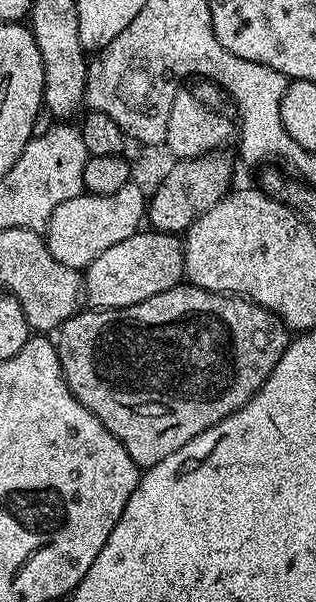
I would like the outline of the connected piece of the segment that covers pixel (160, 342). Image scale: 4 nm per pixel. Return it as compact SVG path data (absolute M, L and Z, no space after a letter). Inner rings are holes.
M188 283L165 290L161 294L153 294L153 298L145 298L145 302L137 302L133 306L83 311L76 311L75 315L64 320L57 329L57 347L63 376L67 379L71 393L103 423L109 434L117 437L121 446L125 446L129 458L133 458L133 462L143 470L161 462L161 458L169 458L173 450L181 450L185 442L193 442L197 434L209 430L209 426L241 410L241 406L245 406L249 398L259 393L269 374L273 374L273 366L281 362L281 354L285 354L289 343L287 325L268 308L242 296L222 292L213 292L213 298L205 298L205 294L201 294L201 288ZM203 302L207 308L217 310L217 316L225 318L223 322L231 324L235 338L231 366L227 362L219 362L217 358L213 362L213 356L209 362L193 362L199 356L191 356L187 352L179 356L179 344L171 342L169 328L173 326L169 324L181 320L181 310L203 308Z

